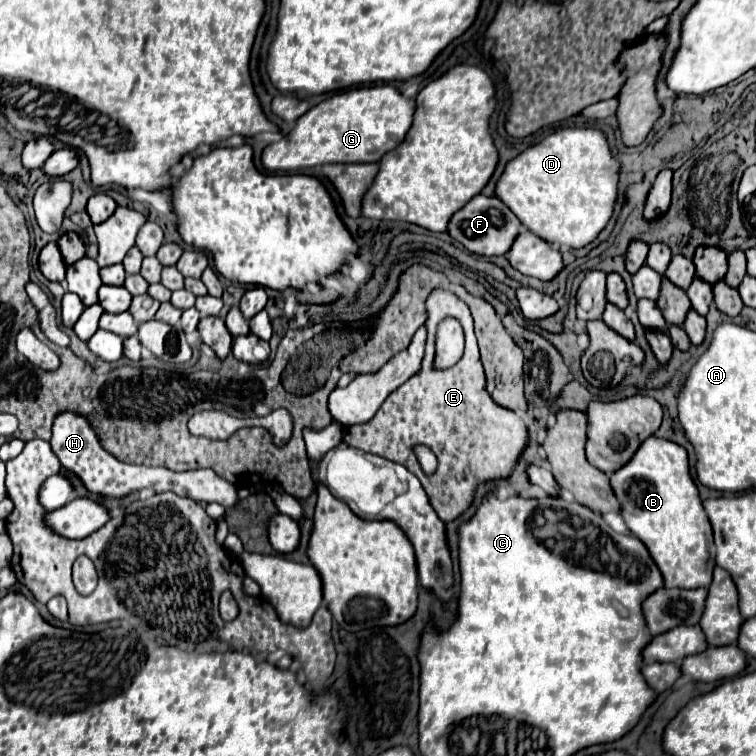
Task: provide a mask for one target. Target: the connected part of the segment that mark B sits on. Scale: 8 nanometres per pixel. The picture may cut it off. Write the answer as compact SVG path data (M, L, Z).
M649 436L621 470L609 474L609 484L621 504L619 514L625 526L653 556L663 576L663 588L707 586L715 566L709 554L713 534L707 514L701 508L697 484L689 474L685 448Z

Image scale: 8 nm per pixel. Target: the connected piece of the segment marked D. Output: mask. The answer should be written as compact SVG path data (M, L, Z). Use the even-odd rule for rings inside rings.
M561 128L541 142L529 146L519 156L505 164L503 174L495 184L495 196L513 210L521 224L541 236L549 244L563 244L569 248L583 248L589 244L611 218L611 208L617 198L619 164L613 160L605 136L595 128Z

